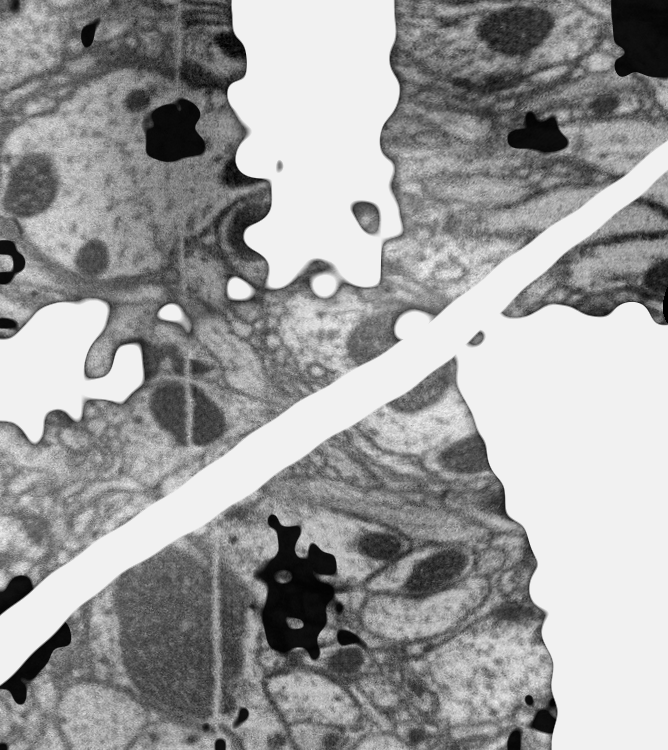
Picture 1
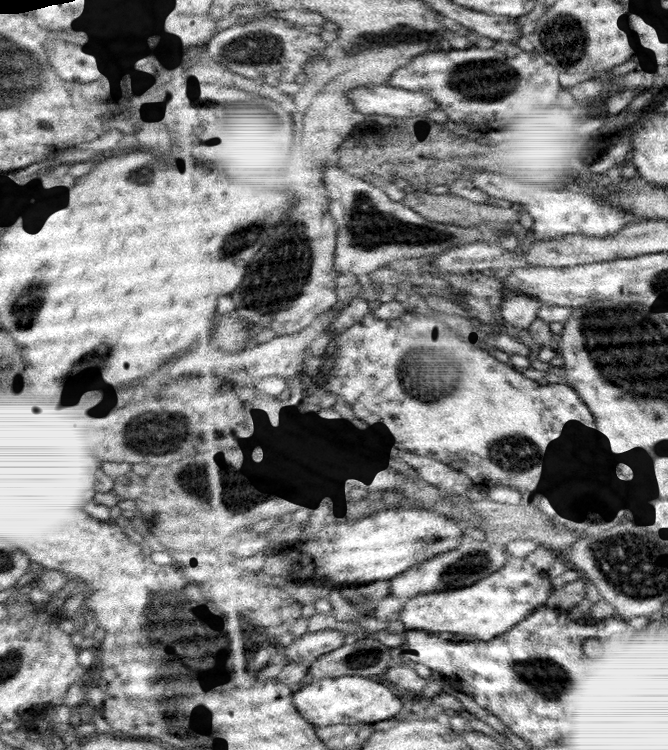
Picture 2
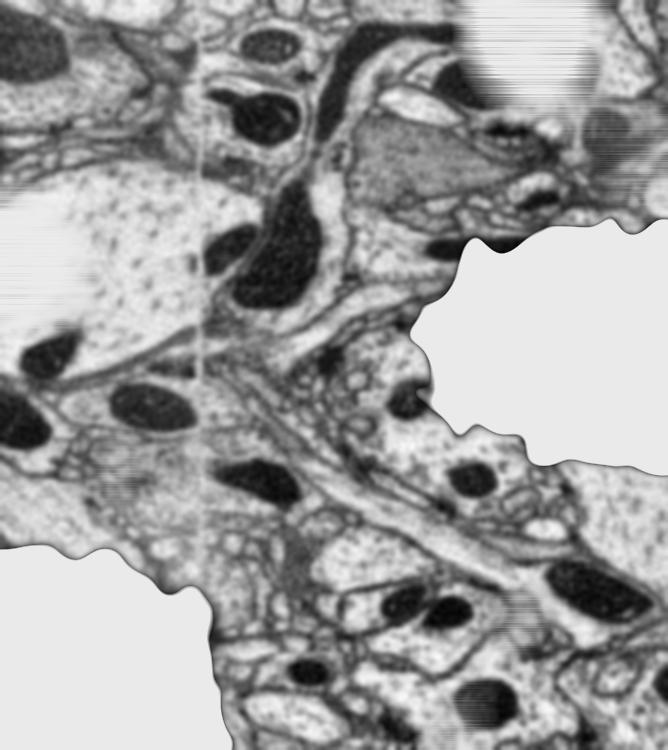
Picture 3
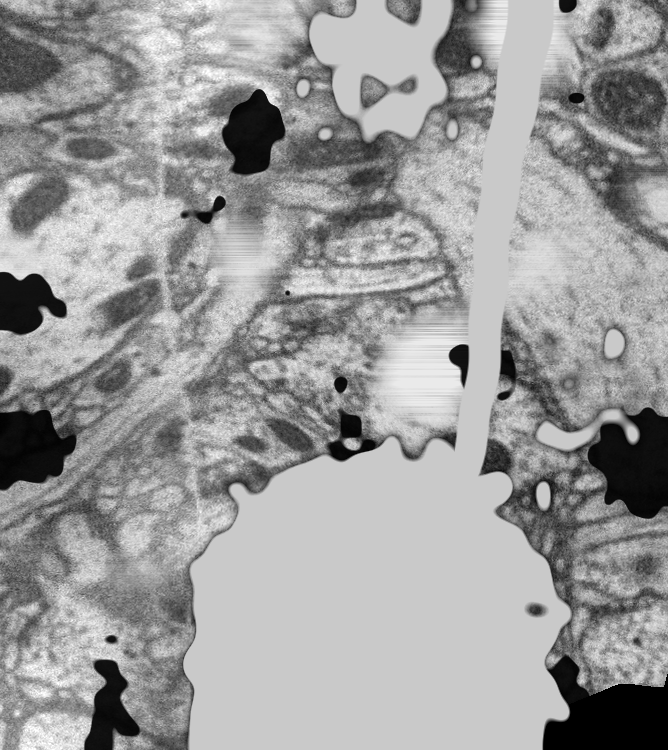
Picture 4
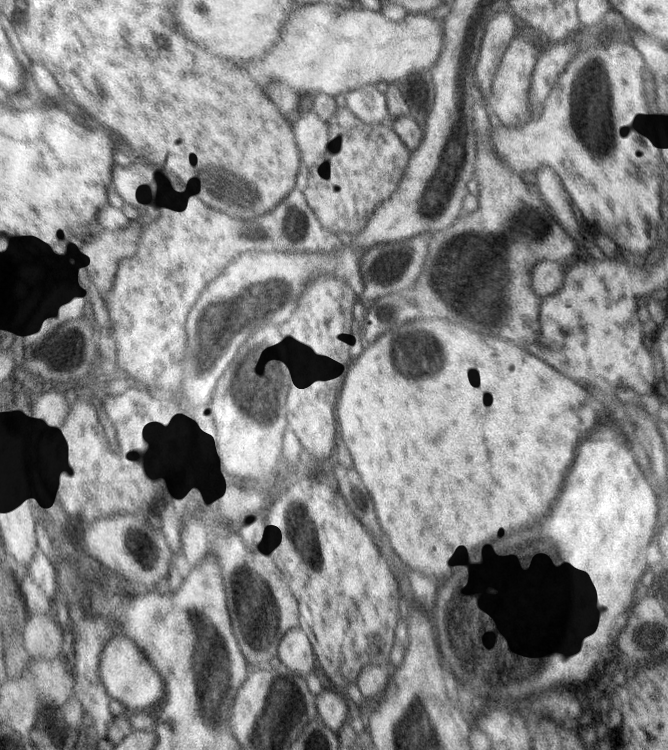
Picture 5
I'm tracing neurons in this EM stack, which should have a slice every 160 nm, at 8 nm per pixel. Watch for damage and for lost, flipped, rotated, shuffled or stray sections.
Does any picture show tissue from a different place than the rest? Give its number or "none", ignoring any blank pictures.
5

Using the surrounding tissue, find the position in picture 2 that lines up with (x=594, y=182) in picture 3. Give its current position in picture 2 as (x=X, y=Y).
(x=594, y=161)

